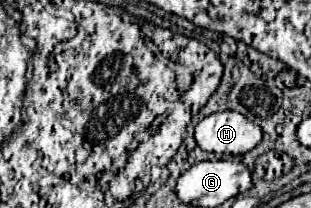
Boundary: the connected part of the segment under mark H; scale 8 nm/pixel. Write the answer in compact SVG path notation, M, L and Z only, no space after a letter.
M237 111L211 113L195 127L197 145L217 157L245 155L261 137L261 127Z

